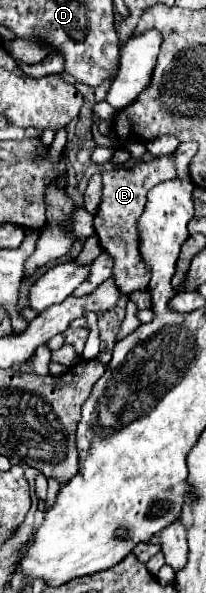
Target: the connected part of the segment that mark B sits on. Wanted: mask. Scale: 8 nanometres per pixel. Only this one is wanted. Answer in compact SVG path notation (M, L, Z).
M173 155L155 157L151 161L137 161L133 167L117 167L103 173L103 201L95 213L95 233L101 241L103 251L113 257L113 279L127 295L137 289L147 289L149 285L151 273L141 261L139 235L135 225L139 215L143 213L147 191L167 179L175 179Z

